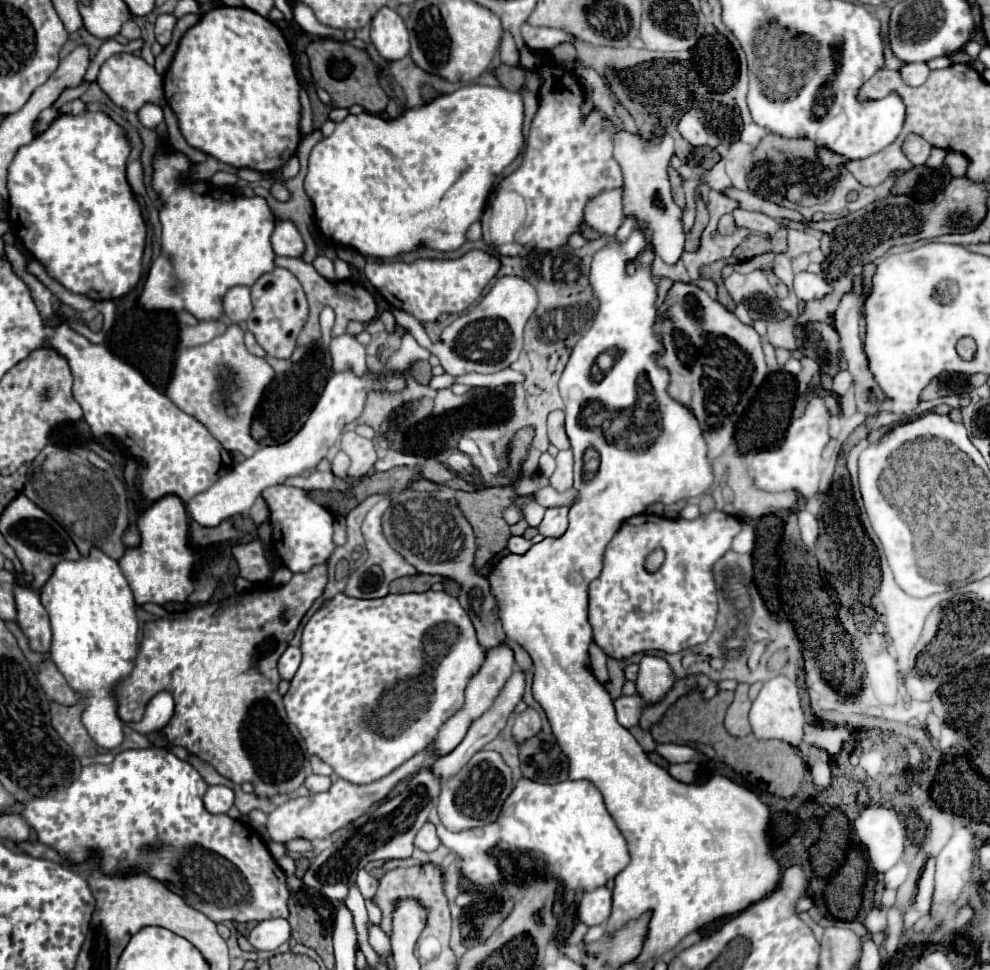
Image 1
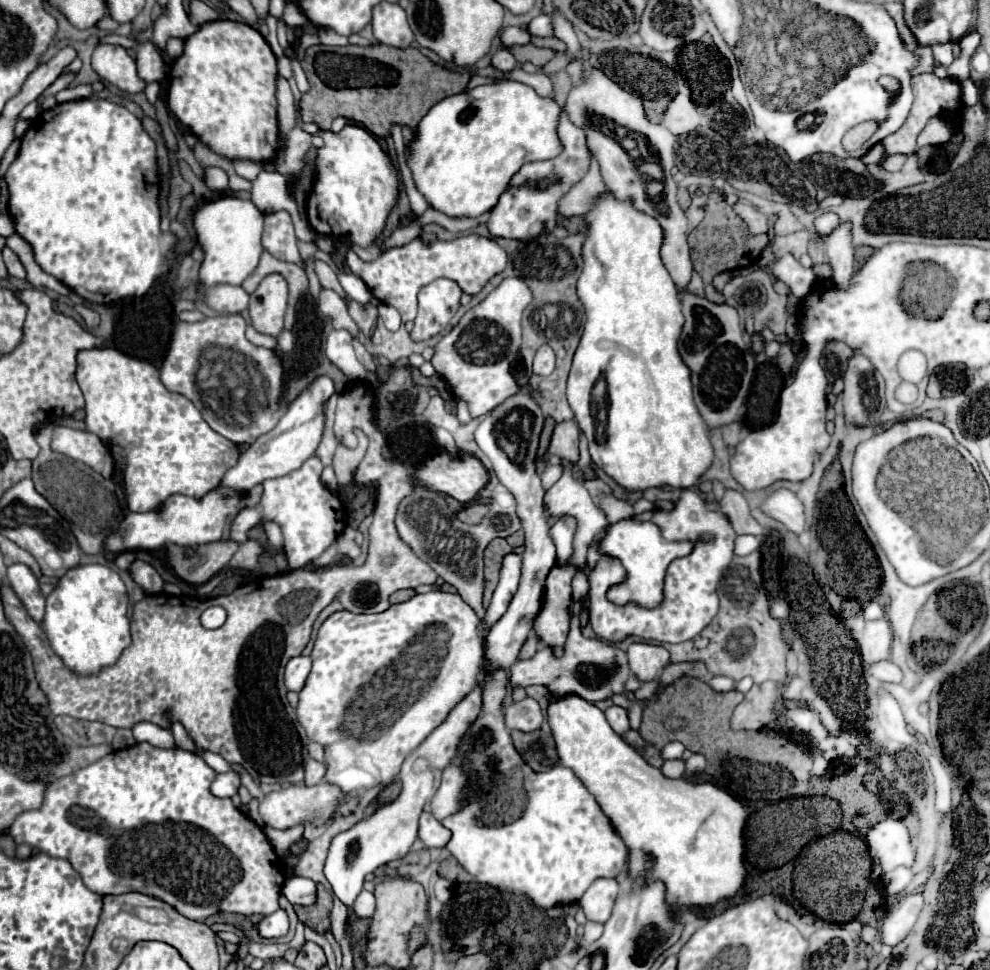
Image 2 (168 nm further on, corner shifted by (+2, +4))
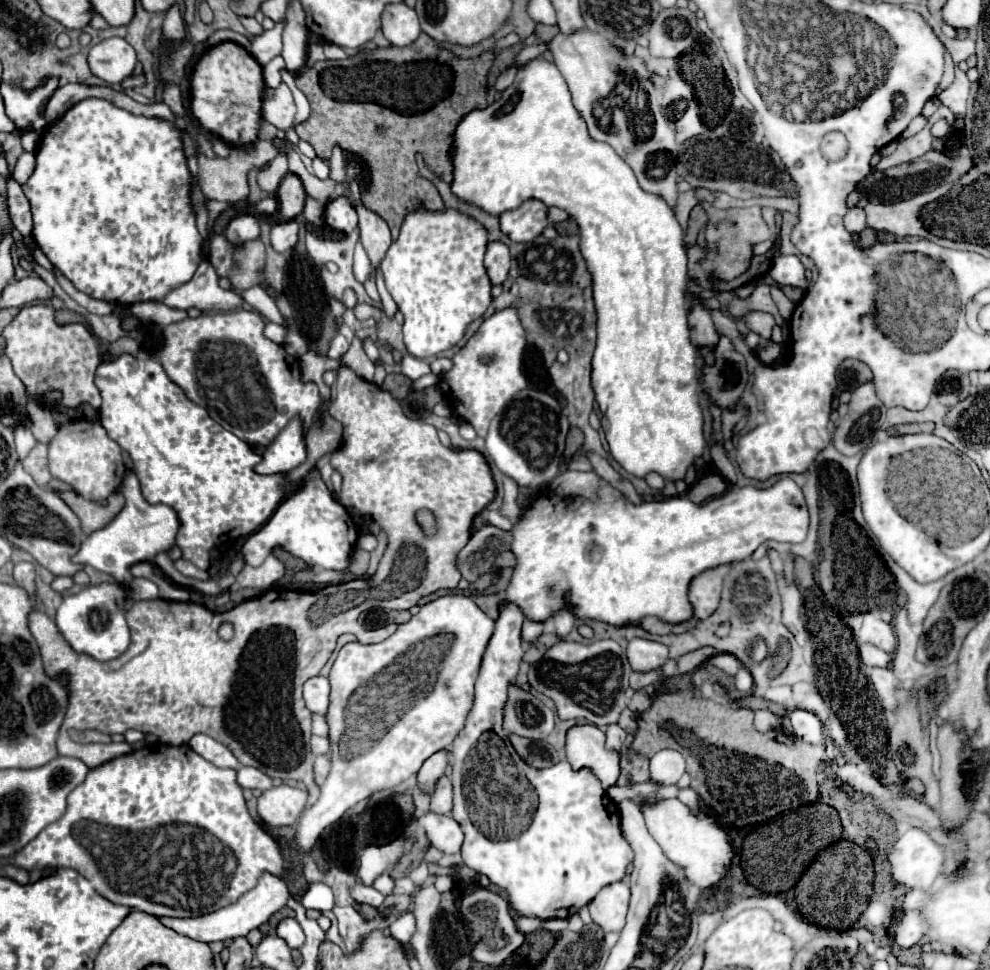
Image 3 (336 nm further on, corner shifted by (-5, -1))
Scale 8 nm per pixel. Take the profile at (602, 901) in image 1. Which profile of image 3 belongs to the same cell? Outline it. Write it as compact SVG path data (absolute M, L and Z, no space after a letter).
M622 881L610 883L600 889L600 893L588 903L594 923L600 925L604 931L620 931L620 927L624 927L628 899L630 891L628 885Z

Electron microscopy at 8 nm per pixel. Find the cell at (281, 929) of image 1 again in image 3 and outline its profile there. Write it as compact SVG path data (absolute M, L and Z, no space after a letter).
M286 917L278 923L276 935L282 937L288 943L288 947L292 947L292 949L298 949L304 943L304 933L302 933L300 925L296 923L296 919L292 919L292 917Z

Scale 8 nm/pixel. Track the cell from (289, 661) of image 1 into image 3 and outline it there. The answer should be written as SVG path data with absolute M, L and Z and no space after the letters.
M322 675L310 677L304 683L304 701L310 711L324 715L328 707L328 695L330 695L330 685L328 685L328 679Z

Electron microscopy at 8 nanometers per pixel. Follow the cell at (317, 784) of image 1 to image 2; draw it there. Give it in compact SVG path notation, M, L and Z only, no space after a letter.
M309 760L307 768L305 768L305 784L313 786L317 782L321 782L325 778L325 764L317 762L317 760Z

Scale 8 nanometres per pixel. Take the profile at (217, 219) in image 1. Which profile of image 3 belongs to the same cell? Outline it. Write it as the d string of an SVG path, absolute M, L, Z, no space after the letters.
M242 213L228 223L224 237L234 247L242 247L252 239L260 239L260 219L252 213Z

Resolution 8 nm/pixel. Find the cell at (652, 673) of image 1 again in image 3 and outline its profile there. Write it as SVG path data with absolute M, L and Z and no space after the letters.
M632 639L626 649L628 661L634 671L658 671L668 659L668 647L650 639Z

